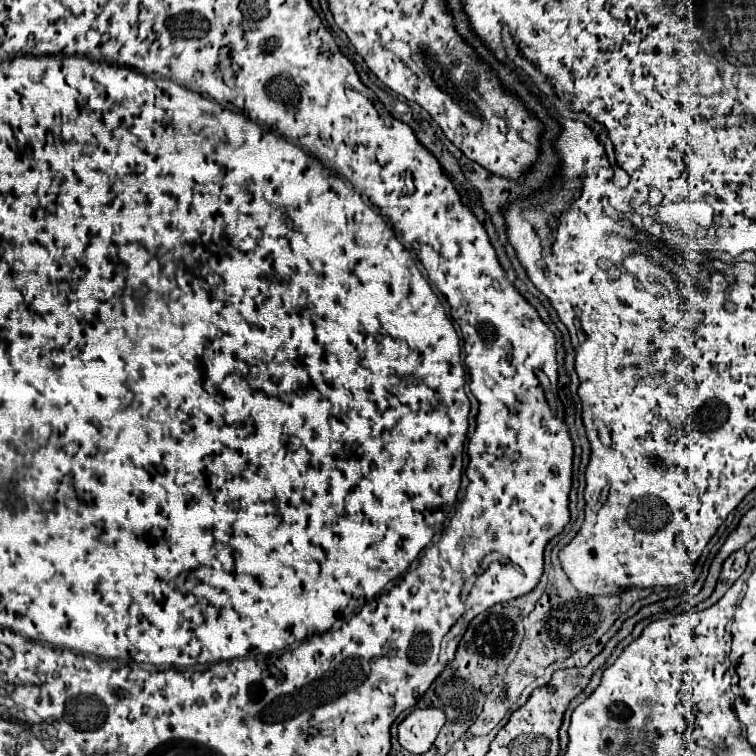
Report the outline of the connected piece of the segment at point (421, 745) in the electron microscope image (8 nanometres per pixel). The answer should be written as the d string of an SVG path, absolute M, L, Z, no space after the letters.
M415 708L403 722L399 722L397 740L405 750L425 754L445 722L447 718L441 708Z

